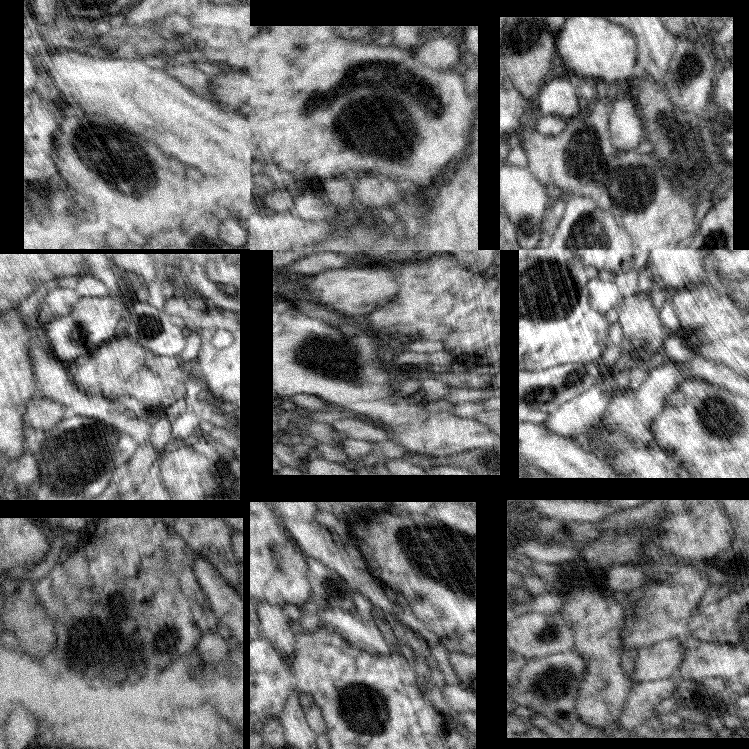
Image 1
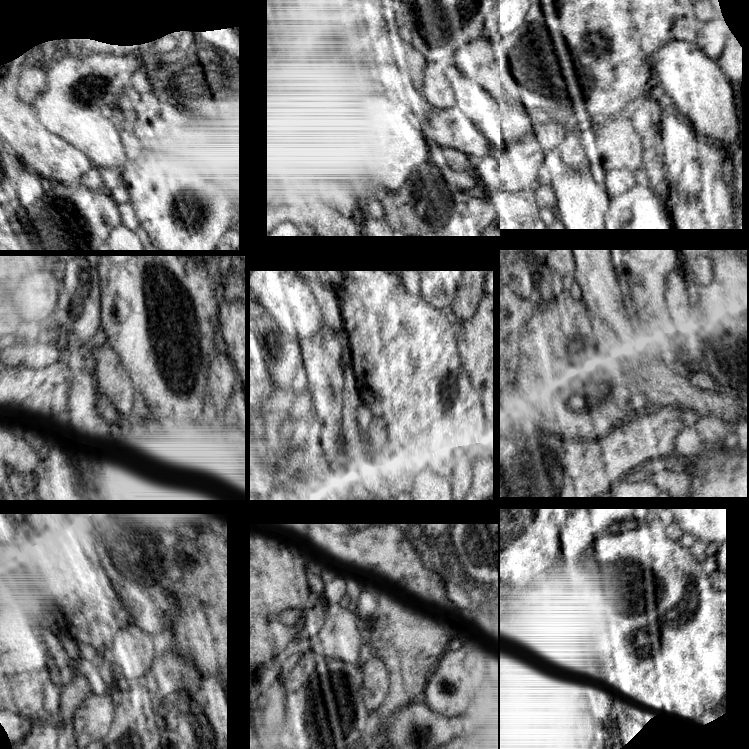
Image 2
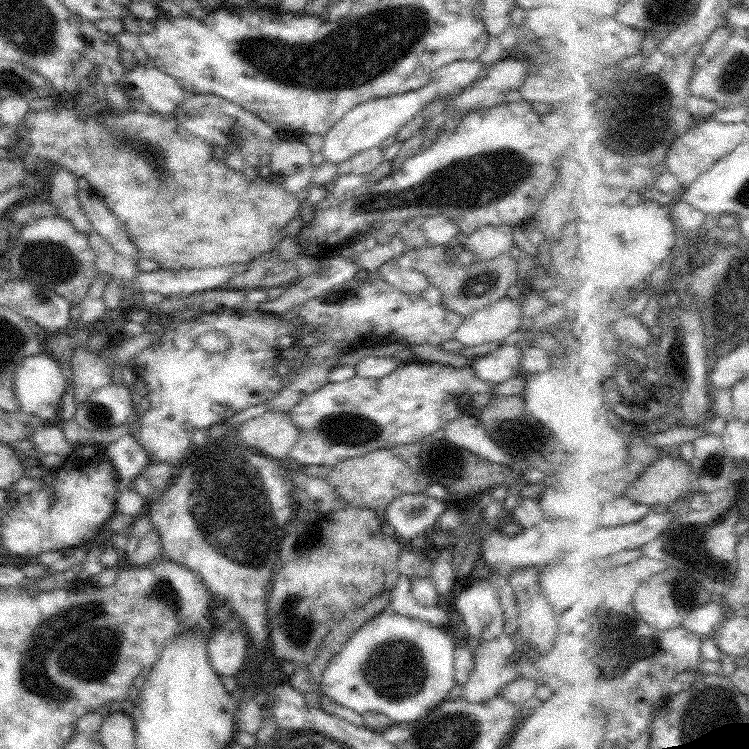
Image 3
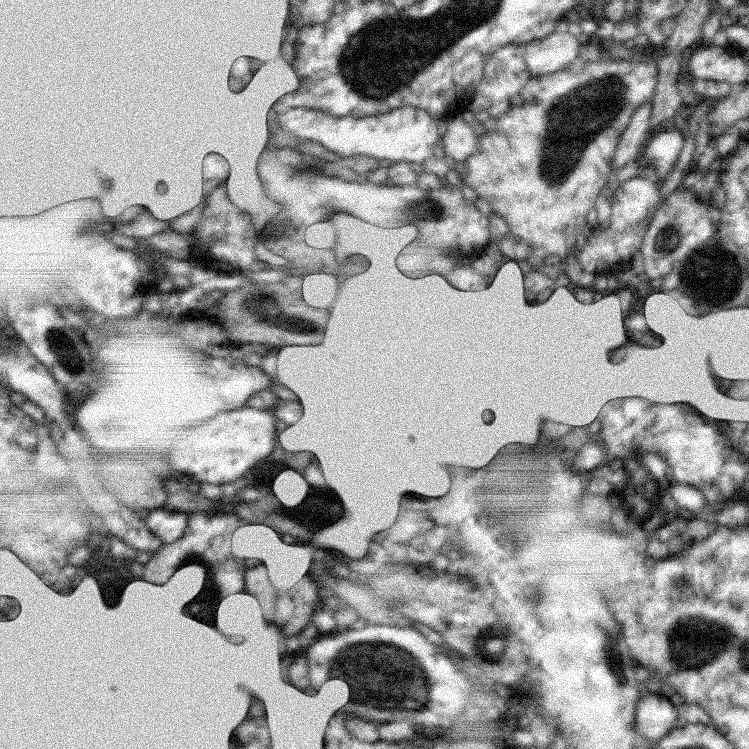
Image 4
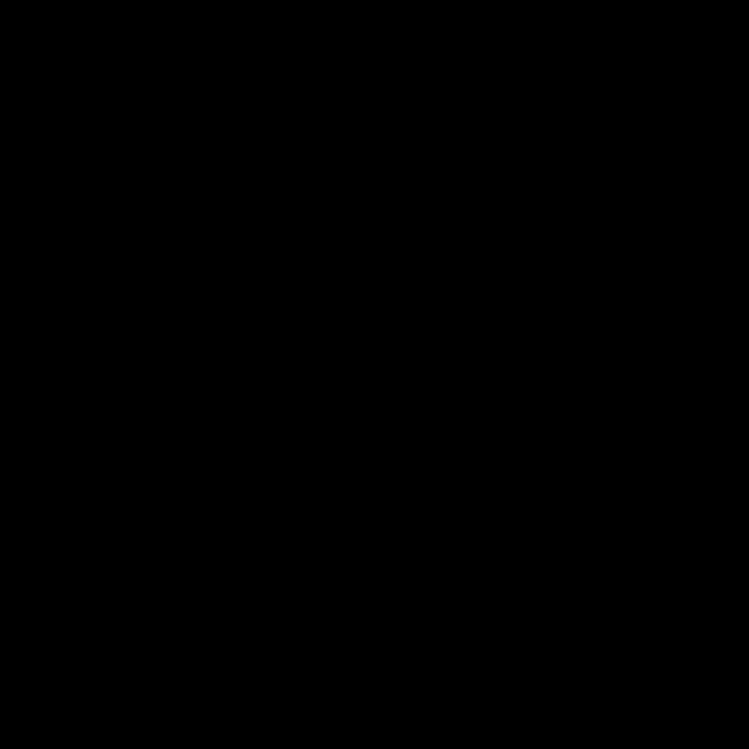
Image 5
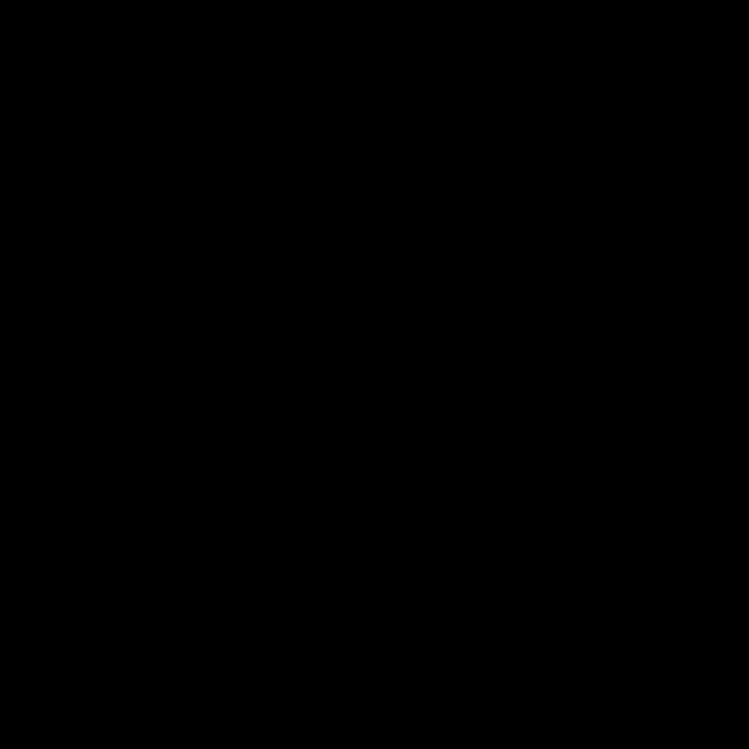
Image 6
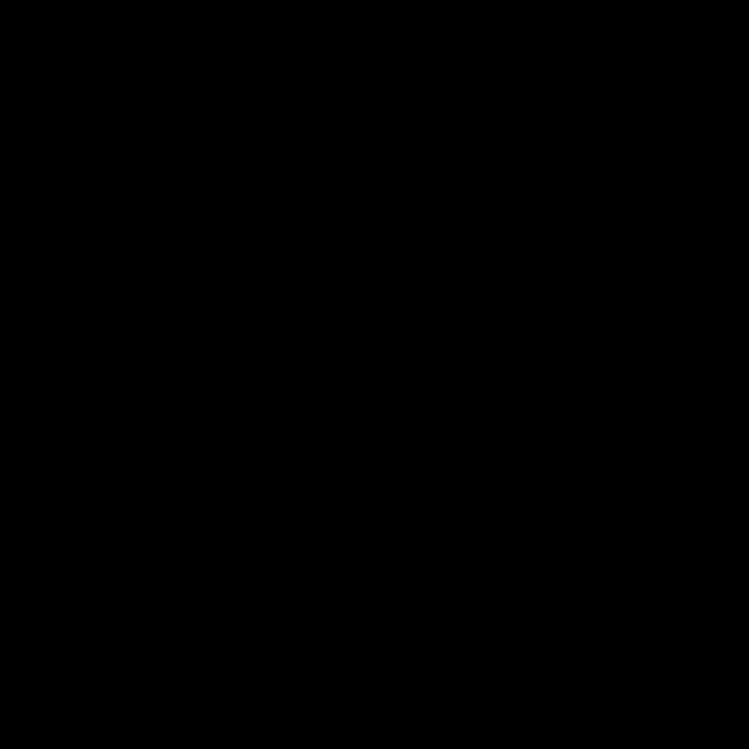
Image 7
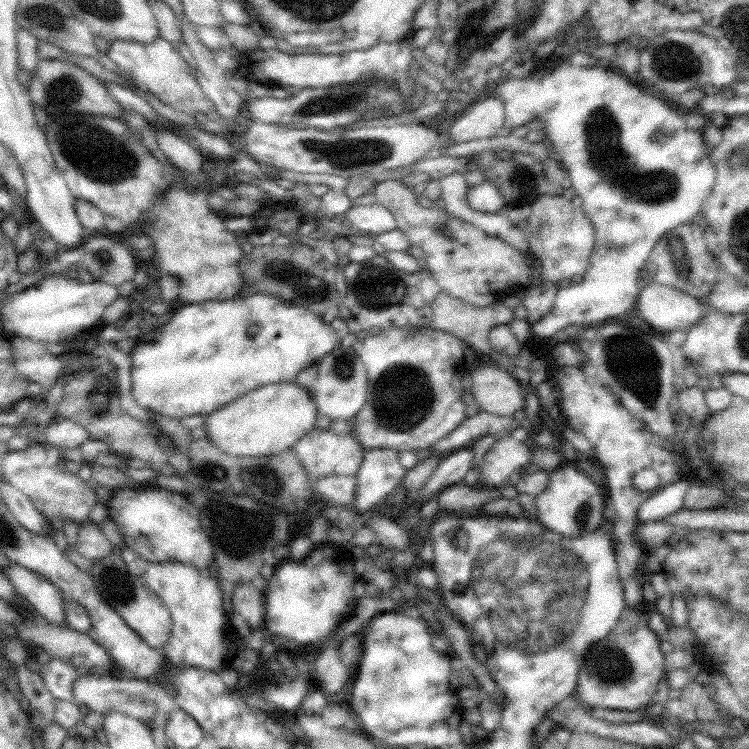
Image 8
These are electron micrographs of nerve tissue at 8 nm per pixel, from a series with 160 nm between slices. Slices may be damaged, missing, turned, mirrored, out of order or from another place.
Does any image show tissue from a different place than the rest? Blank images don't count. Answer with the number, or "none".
none

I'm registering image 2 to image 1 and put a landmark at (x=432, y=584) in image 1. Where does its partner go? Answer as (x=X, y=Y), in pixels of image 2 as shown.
(x=149, y=339)

